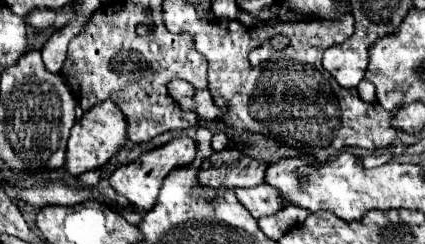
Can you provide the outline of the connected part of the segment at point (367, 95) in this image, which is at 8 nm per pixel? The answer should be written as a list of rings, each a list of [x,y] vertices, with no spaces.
[[[361,80],[361,84],[357,86],[357,90],[359,90],[359,98],[361,98],[363,102],[367,102],[367,104],[375,104],[375,102],[377,102],[375,88],[373,88],[373,84],[371,84],[369,80]]]

